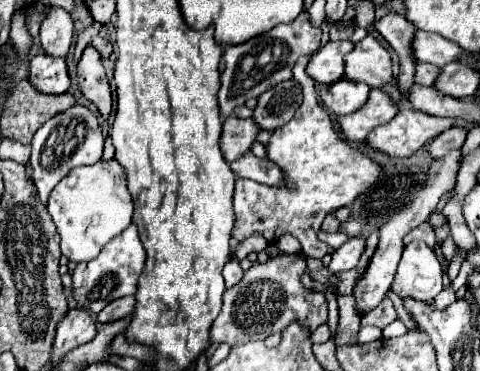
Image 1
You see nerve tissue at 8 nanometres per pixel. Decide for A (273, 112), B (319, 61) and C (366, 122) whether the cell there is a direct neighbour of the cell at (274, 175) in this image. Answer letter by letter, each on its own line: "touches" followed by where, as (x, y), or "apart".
A: apart
B: apart
C: apart

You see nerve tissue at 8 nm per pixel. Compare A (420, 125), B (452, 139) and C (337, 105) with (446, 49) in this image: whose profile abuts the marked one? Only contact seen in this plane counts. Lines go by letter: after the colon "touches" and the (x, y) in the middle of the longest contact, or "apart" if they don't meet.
A: apart
B: apart
C: apart

